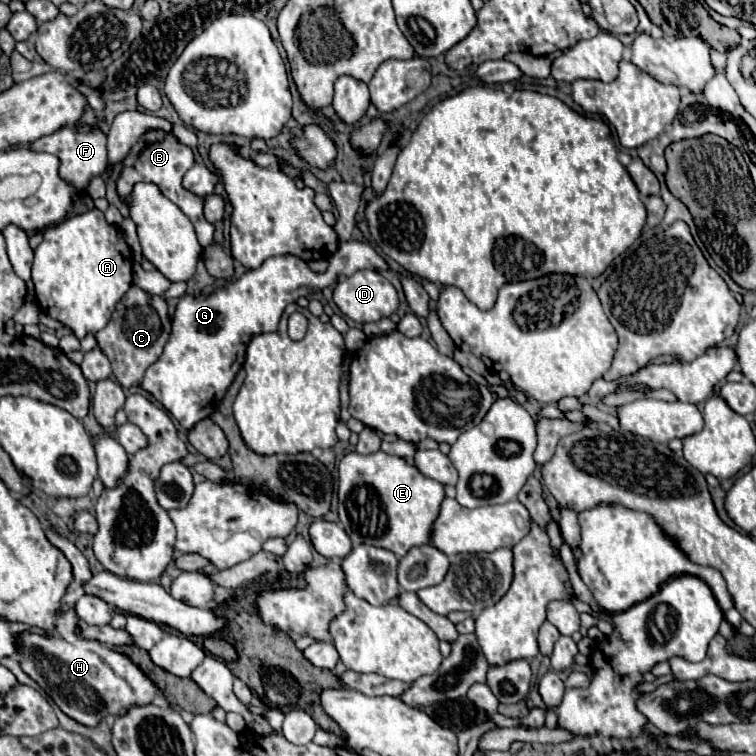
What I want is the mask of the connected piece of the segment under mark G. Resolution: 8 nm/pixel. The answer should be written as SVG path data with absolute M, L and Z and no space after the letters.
M346 241L332 255L326 273L314 273L302 259L294 255L270 257L258 269L246 271L242 277L228 281L210 295L180 297L172 315L172 333L160 359L148 367L140 387L148 391L184 429L192 429L198 421L216 411L224 391L234 381L246 355L246 345L258 333L278 329L286 305L300 297L312 297L332 285L338 275L352 275L360 269L388 271L390 265L368 245Z

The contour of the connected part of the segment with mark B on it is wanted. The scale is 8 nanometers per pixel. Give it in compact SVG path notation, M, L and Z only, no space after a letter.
M150 129L138 139L138 143L122 159L122 171L116 181L116 191L118 191L120 199L126 205L130 205L132 189L136 183L154 183L164 197L168 197L172 203L176 203L184 211L184 215L192 221L192 225L196 229L200 245L208 247L214 239L214 223L210 223L204 217L204 197L198 197L196 193L184 189L184 185L182 185L182 179L192 165L194 165L194 151L188 145L180 143L172 133L166 133L160 129Z

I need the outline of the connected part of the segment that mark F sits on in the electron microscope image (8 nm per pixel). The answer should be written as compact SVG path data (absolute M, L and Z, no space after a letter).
M62 127L52 135L40 137L30 145L34 151L46 151L60 157L60 175L70 179L78 191L84 191L88 187L88 181L92 175L98 175L106 169L108 157L106 157L106 135L100 129L94 127Z

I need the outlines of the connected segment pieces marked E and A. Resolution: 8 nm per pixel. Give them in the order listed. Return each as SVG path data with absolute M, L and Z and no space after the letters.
M352 451L340 461L338 513L344 531L354 545L366 543L388 549L396 557L404 557L412 547L432 541L442 501L444 485L420 475L416 467L400 457L384 451L378 451L376 455L360 455Z
M92 209L82 215L68 217L66 221L46 229L44 241L34 251L32 281L36 287L36 299L42 311L52 319L70 327L78 339L82 339L86 333L100 331L102 327L106 327L108 319L112 317L116 303L124 297L124 293L132 285L132 255L122 229L110 225L104 219L104 213L100 209Z

